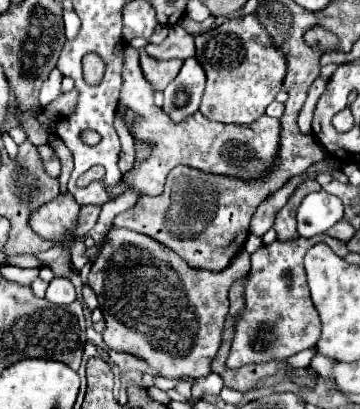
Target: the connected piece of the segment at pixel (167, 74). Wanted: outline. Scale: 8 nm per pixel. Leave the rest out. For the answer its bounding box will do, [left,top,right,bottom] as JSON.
[140,48,182,92]

